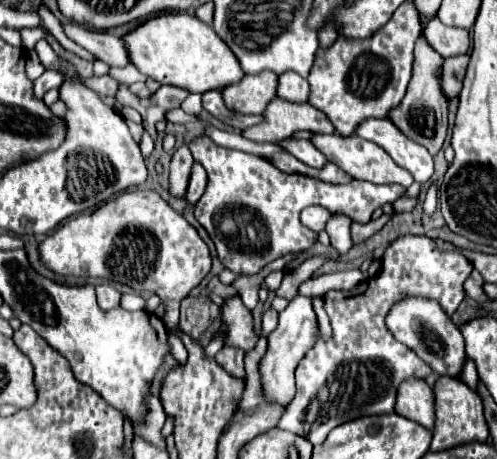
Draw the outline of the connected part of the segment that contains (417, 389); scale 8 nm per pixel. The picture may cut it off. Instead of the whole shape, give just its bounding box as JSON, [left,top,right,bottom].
[396,378,436,430]

